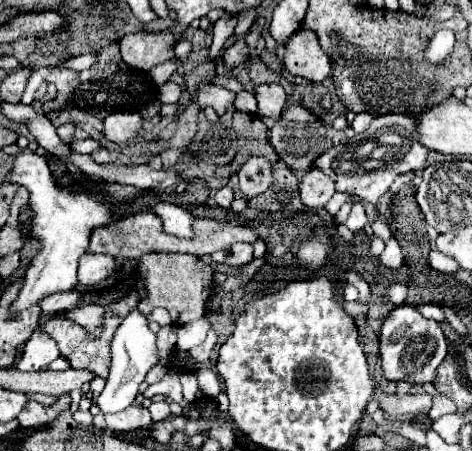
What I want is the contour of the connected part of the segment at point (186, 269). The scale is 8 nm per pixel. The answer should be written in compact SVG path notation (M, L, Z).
M148 253L140 257L138 271L146 285L146 297L138 303L138 309L144 315L154 307L164 307L170 311L174 325L184 325L186 321L200 319L206 313L206 299L212 291L212 267L200 257L184 253Z

